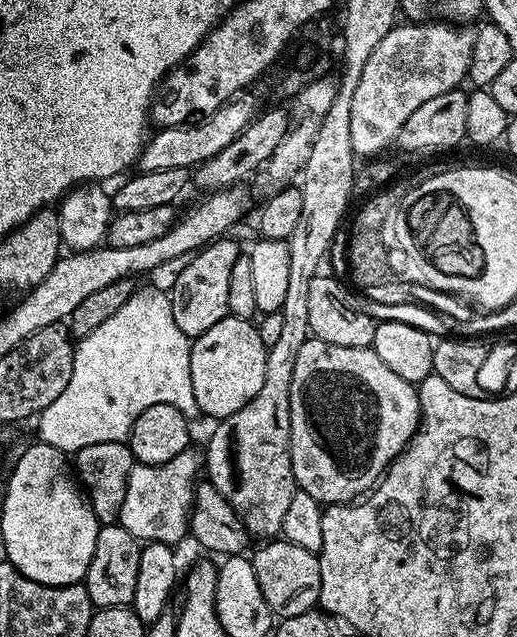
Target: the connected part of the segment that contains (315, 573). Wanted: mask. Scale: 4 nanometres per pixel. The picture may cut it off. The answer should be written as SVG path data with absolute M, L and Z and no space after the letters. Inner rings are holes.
M283 537L265 541L257 552L252 552L255 578L259 580L259 589L263 589L263 601L273 610L274 616L286 619L295 617L304 611L312 611L319 603L321 574L319 558L314 552L299 545L289 543Z

